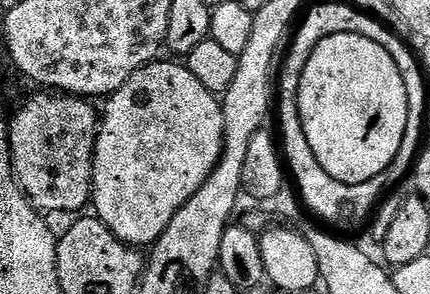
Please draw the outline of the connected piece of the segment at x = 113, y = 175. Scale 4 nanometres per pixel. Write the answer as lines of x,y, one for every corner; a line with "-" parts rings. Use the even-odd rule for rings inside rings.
154,62
140,68
122,88
104,101
93,151
91,208
124,244
152,246
171,218
207,182
223,150
221,100
181,62

